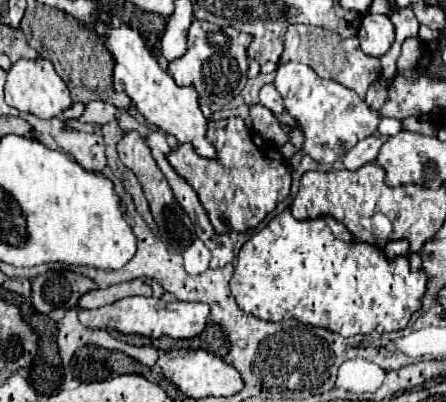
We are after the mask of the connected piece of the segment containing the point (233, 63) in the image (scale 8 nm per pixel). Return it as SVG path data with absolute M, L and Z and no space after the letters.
M194 21L188 31L188 51L168 65L168 73L178 85L192 85L200 99L208 103L226 105L230 103L246 85L248 57L246 49L252 35L236 31L232 27L220 27L208 21Z

